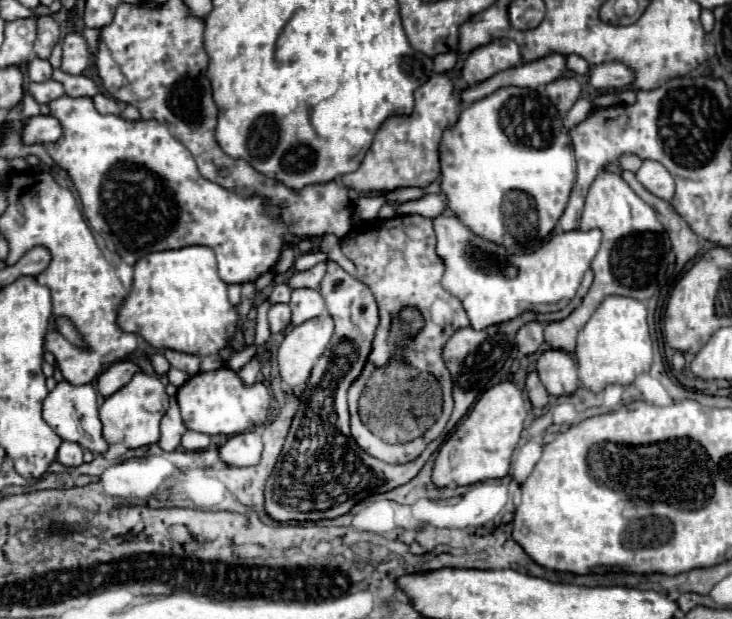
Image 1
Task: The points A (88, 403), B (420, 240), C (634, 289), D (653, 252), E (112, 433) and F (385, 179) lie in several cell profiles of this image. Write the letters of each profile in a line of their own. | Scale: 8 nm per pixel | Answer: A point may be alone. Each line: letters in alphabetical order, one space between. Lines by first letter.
A
B
C D
E
F

